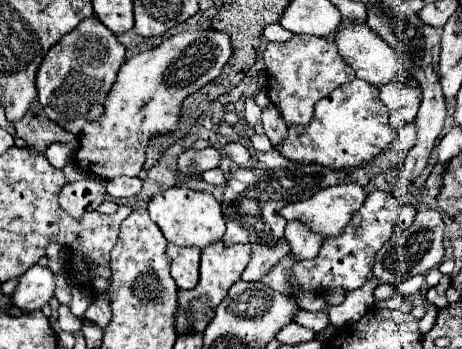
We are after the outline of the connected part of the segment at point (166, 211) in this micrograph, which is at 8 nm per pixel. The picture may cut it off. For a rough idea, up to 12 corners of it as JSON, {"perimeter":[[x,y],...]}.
{"perimeter":[[171,187],[149,201],[175,245],[203,249],[225,231],[211,193]]}

